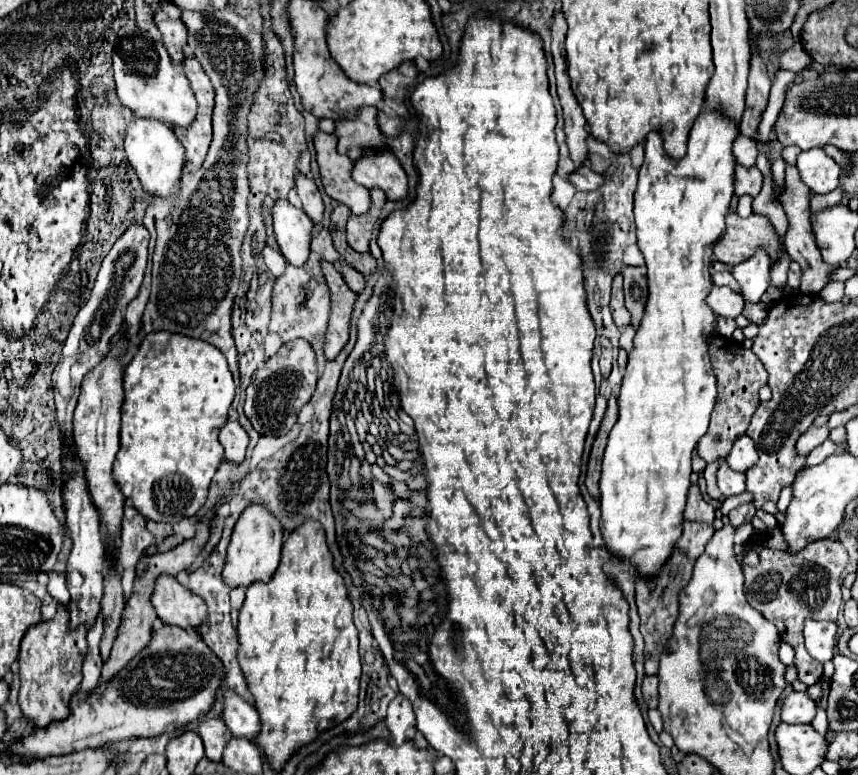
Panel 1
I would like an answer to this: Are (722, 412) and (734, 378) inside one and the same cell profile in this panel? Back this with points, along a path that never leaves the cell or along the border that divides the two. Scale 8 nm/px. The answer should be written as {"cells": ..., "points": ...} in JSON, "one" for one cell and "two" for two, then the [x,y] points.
{"cells":"one","points":[[722,408]]}

